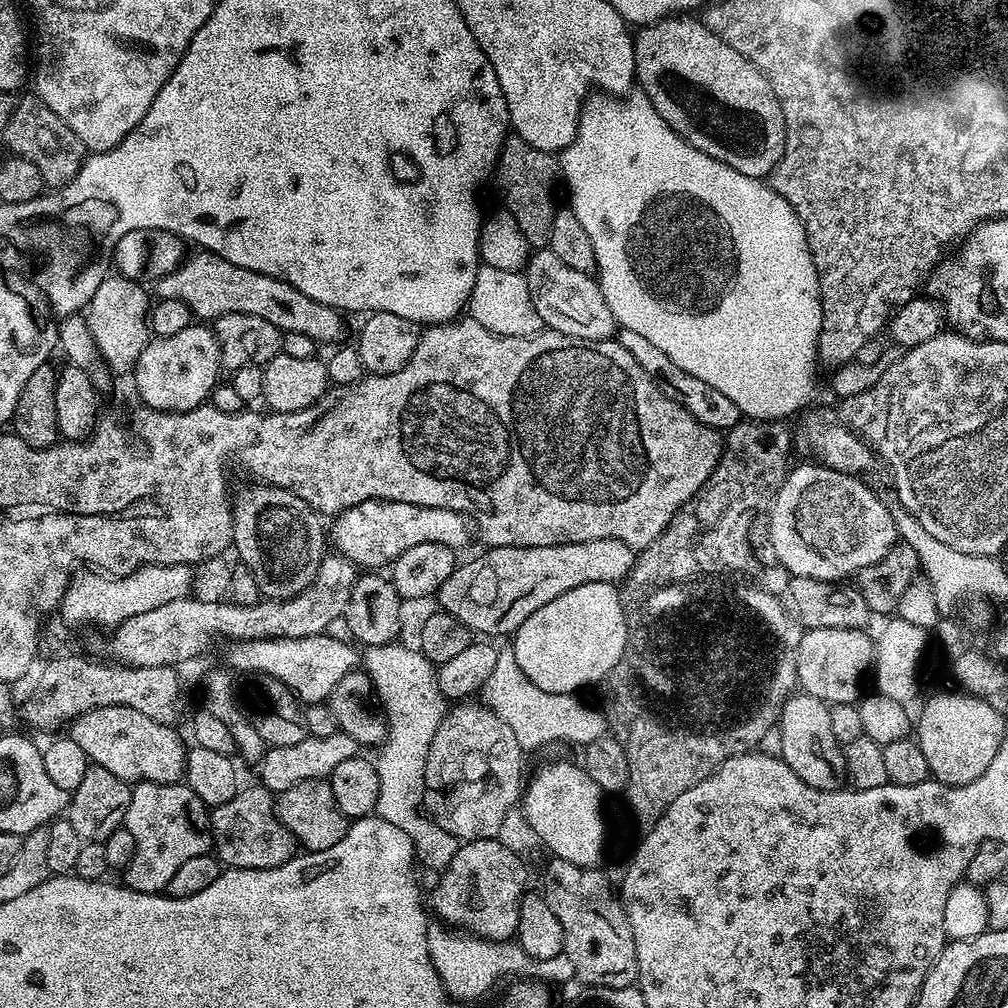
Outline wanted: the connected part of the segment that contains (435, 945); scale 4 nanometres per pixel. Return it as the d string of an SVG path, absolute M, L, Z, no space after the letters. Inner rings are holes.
M436 922L428 930L428 953L434 962L434 970L442 982L444 991L457 1002L480 1000L503 976L511 978L528 977L541 982L552 980L572 980L574 967L566 955L558 955L545 960L531 960L519 944L499 940L483 940L463 930Z

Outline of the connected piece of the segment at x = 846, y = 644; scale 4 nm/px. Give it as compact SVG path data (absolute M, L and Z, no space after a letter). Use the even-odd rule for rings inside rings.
M809 628L803 633L798 642L798 658L796 659L796 679L799 687L803 691L809 692L814 698L823 700L825 704L831 706L834 704L856 704L861 699L862 691L860 692L860 683L864 680L864 671L871 669L874 664L874 640L867 631L858 628Z

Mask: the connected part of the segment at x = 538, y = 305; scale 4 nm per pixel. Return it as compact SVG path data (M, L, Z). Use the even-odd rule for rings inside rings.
M551 248L533 251L522 275L526 278L534 310L545 329L583 340L610 340L617 335L618 325L595 275L566 266Z

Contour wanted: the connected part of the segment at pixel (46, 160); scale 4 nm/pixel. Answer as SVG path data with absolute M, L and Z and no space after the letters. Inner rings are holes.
M39 98L24 100L12 109L12 117L6 127L2 130L4 144L13 156L26 158L26 162L34 162L38 170L42 170L42 178L49 189L59 190L73 180L78 170L84 165L86 149L84 143L46 106Z

